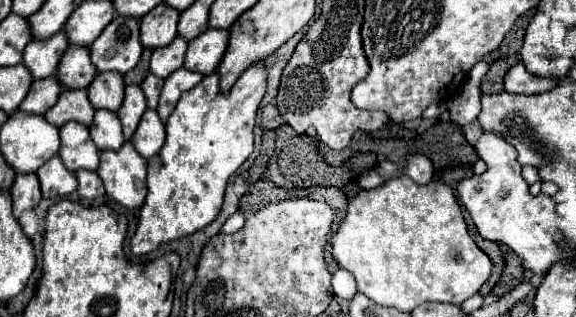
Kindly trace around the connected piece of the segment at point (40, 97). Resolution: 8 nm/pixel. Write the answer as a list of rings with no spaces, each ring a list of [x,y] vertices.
[[[49,76],[43,80],[35,80],[29,88],[29,94],[25,96],[25,100],[19,104],[17,112],[31,112],[31,114],[45,114],[59,98],[61,94],[61,86],[57,86],[59,82]]]

